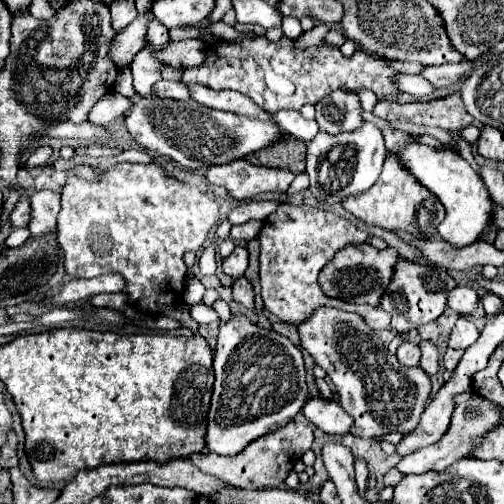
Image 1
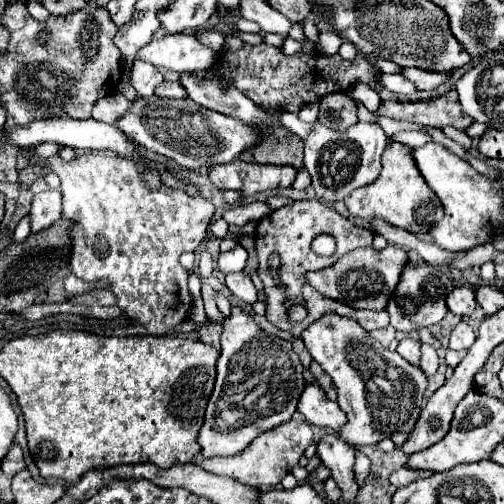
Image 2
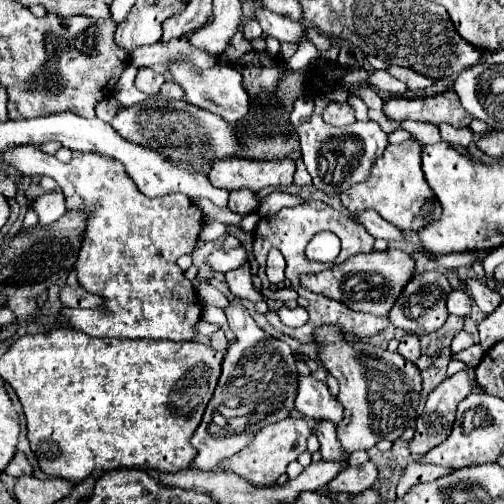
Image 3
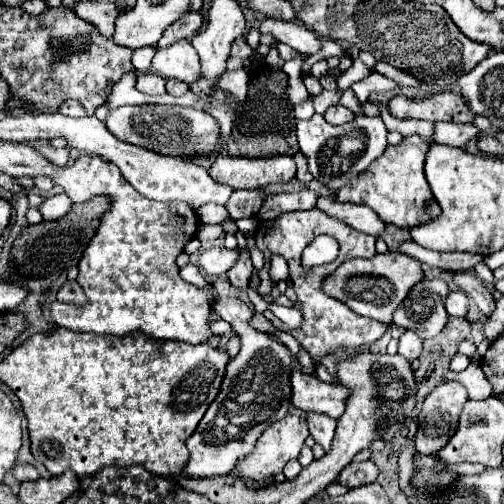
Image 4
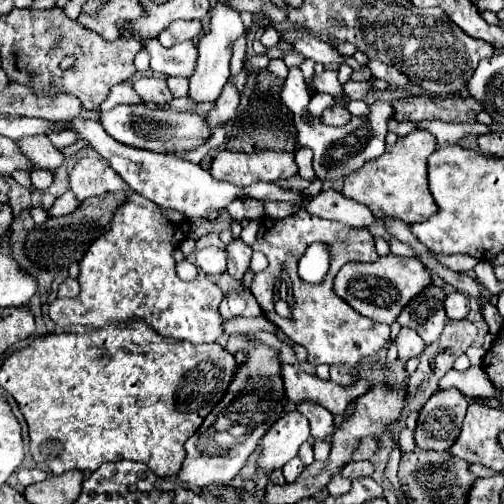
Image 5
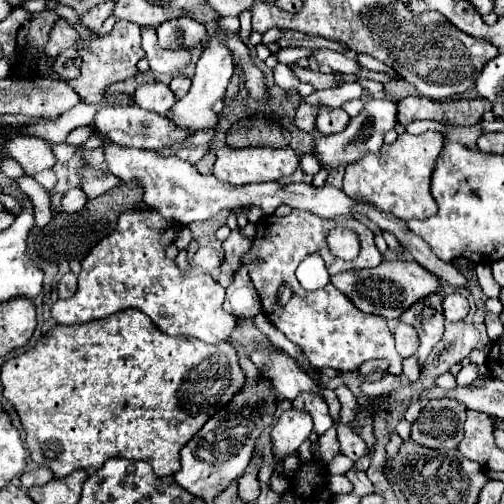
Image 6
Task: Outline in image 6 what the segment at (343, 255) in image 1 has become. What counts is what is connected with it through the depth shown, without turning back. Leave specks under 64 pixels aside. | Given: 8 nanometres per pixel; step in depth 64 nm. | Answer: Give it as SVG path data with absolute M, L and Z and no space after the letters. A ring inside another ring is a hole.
M382 262L378 268L372 270L356 270L356 272L344 272L340 276L332 276L330 280L340 288L360 310L370 314L380 314L386 320L398 320L402 312L406 312L412 304L418 300L438 294L442 290L442 282L438 276L428 272L418 262Z

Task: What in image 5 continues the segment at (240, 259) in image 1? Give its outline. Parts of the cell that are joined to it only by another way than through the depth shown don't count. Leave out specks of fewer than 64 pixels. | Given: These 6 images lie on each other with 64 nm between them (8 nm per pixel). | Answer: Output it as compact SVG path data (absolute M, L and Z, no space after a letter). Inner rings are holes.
M214 246L202 248L196 252L196 264L208 276L222 274L226 270L226 252L220 248L214 248Z

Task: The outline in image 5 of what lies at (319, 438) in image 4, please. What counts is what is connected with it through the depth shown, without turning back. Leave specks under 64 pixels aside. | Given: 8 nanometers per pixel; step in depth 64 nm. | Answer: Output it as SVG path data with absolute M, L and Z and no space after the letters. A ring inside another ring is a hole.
M302 400L302 402L294 404L294 406L296 406L298 412L302 412L308 418L310 430L312 430L312 436L314 438L324 438L324 436L332 434L334 416L324 406L320 406L314 400Z

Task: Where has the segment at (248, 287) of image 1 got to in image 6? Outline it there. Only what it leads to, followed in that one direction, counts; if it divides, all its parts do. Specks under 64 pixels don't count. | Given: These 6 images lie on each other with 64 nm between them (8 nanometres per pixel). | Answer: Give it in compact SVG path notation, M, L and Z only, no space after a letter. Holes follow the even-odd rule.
M238 228L238 230L232 230L230 236L224 240L224 260L232 266L232 270L238 270L242 264L242 256L248 252L252 240Z

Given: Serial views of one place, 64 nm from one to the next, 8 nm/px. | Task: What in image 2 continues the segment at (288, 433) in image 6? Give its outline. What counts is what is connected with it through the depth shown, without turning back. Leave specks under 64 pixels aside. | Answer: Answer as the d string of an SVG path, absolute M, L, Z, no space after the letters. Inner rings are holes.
M292 418L290 422L284 422L276 428L270 428L268 432L262 432L260 436L256 436L252 440L252 444L248 444L248 448L244 448L244 452L240 452L236 456L228 456L228 458L200 460L200 466L206 468L208 472L214 472L214 474L232 476L246 486L254 486L258 490L270 490L276 484L280 484L280 480L290 472L290 468L294 464L298 464L300 456L310 446L310 442L312 442L310 424L304 420Z

